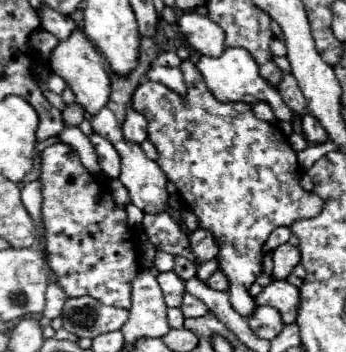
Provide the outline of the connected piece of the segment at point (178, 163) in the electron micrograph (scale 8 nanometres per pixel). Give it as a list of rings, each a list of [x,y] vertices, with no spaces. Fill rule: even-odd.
[[[183,60],[181,72],[187,82],[187,96],[181,98],[173,94],[167,86],[159,82],[145,82],[133,94],[133,108],[141,112],[149,126],[147,138],[157,148],[157,164],[165,172],[167,180],[173,182],[179,190],[181,200],[197,214],[201,228],[213,232],[219,242],[219,260],[221,270],[225,270],[229,278],[229,296],[233,308],[243,316],[251,318],[257,304],[249,294],[249,286],[263,272],[263,246],[269,234],[279,226],[291,226],[295,220],[313,218],[313,214],[321,212],[321,198],[317,194],[309,194],[301,188],[301,168],[297,162],[297,154],[293,152],[287,138],[281,130],[269,122],[259,120],[253,114],[251,104],[245,102],[219,102],[211,90],[205,86],[201,72],[193,62]]]

